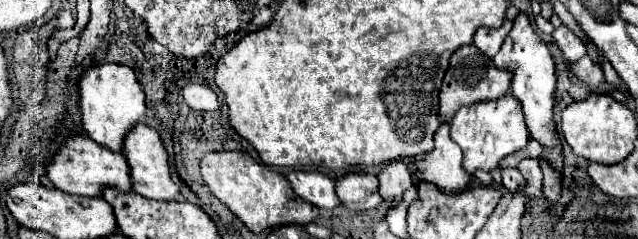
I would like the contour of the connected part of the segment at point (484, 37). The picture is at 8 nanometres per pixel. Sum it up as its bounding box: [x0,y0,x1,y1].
[474,19,512,57]

